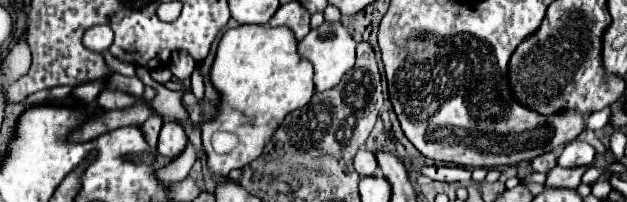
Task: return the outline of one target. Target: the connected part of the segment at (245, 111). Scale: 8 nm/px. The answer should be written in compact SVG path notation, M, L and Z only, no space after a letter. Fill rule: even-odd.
M237 26L227 30L219 42L209 78L213 88L219 92L221 102L217 116L205 122L201 132L209 168L219 178L257 160L283 118L289 112L305 106L313 96L313 66L307 60L301 60L297 54L297 42L285 26ZM217 130L237 134L239 146L229 154L217 154L211 148L211 136Z

